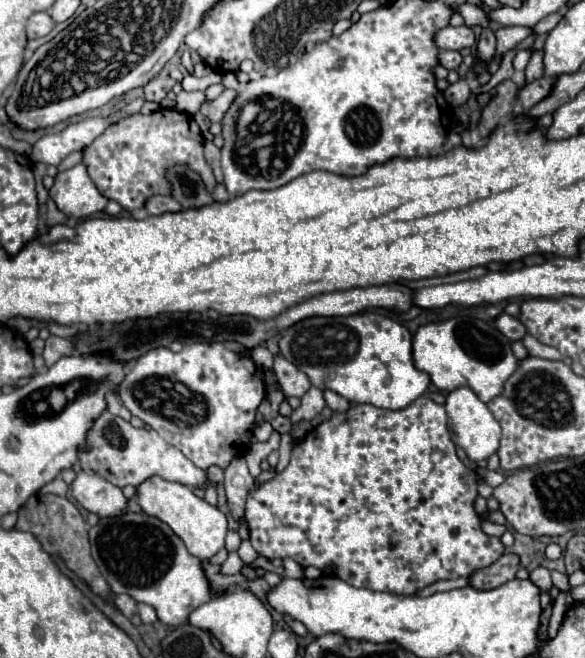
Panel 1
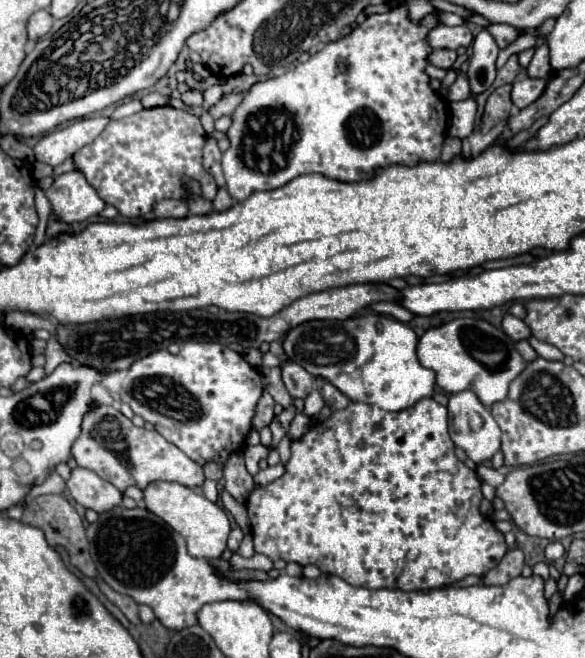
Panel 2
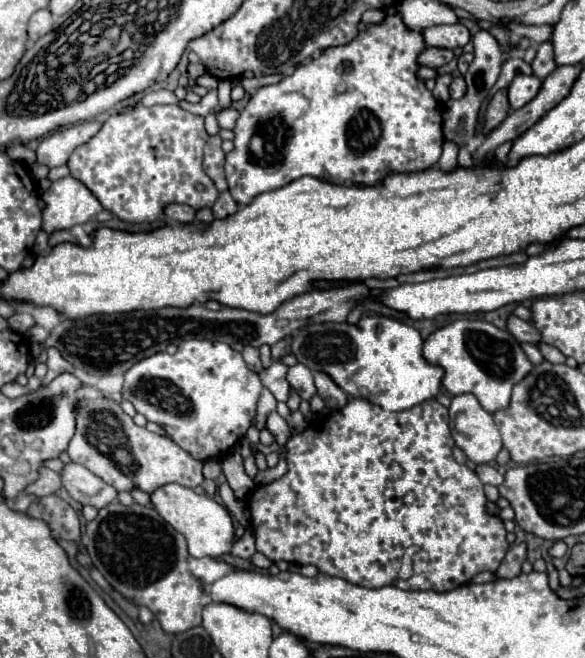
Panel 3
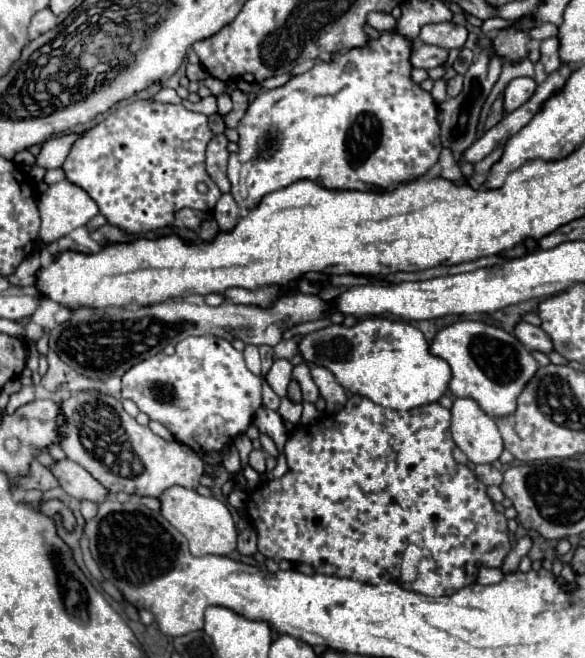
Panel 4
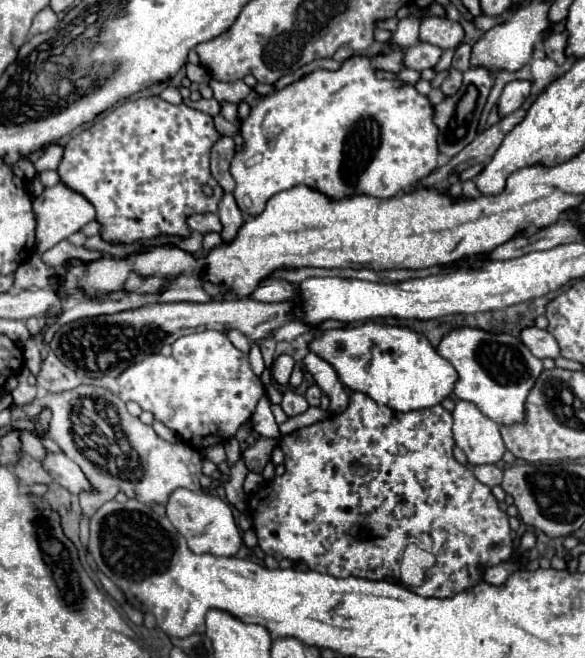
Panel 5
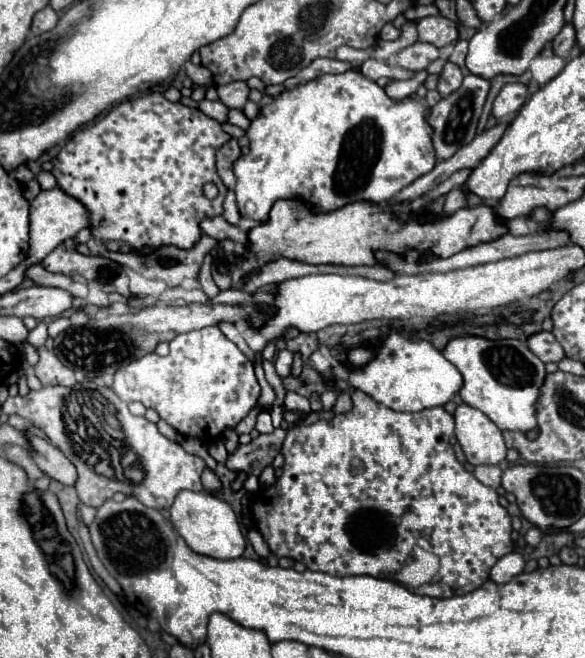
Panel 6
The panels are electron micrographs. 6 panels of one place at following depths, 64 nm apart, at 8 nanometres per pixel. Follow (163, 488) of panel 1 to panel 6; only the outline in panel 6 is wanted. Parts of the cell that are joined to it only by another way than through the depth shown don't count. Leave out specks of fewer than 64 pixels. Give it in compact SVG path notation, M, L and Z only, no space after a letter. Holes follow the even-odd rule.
M182 490L170 508L170 522L196 554L232 560L240 558L246 550L246 538L240 532L240 524L234 510L230 508L230 504L210 492Z

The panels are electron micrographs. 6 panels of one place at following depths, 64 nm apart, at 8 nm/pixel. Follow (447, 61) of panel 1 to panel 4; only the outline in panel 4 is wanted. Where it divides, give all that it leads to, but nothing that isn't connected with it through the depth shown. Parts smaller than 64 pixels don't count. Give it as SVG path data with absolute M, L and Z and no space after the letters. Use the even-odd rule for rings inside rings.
M414 44L412 48L412 56L410 56L410 64L414 68L424 68L424 70L430 70L430 68L436 68L436 66L442 66L446 62L446 56L448 52L444 48L438 48L438 46L430 46L430 44Z

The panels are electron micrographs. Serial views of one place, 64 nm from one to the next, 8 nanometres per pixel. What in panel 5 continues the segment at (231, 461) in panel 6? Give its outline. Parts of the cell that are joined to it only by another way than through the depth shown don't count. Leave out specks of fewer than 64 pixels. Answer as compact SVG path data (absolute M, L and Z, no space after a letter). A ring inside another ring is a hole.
M258 438L256 444L248 446L246 450L242 450L242 458L244 458L244 464L250 472L262 472L266 462L270 460L270 454L272 450L278 446L278 440L276 438Z

